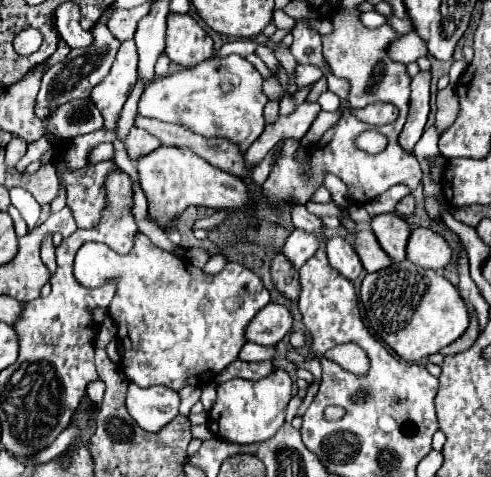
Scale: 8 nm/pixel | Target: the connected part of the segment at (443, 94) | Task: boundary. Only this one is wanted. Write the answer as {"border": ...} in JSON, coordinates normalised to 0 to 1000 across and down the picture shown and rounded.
{"border":[[[910,180],[906,189],[898,189],[890,197],[890,256],[886,256],[886,264],[898,277],[906,277],[927,256],[931,239],[935,239],[935,210],[931,210],[923,184]]]}

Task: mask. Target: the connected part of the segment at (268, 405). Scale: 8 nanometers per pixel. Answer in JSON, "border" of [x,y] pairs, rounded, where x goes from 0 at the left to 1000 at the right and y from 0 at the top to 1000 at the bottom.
{"border":[[[564,771],[552,788],[536,797],[462,797],[442,809],[442,843],[426,864],[430,906],[462,927],[515,931],[540,927],[576,893],[580,860],[593,839],[593,792],[585,780]]]}

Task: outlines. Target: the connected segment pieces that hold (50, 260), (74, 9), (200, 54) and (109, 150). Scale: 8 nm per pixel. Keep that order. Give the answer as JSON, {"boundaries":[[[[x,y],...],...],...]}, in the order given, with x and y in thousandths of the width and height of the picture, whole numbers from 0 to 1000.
{"boundaries":[[[[100,499],[88,507],[84,545],[88,545],[88,553],[100,562],[100,570],[108,574],[108,570],[112,570],[112,516],[108,516],[108,507],[104,507]]],[[[132,4],[116,17],[116,63],[141,101],[177,101],[189,92],[189,71],[161,55],[161,13]]],[[[352,29],[340,38],[336,113],[348,130],[373,143],[393,143],[434,122],[438,101],[426,71],[385,29]]],[[[202,302],[189,310],[181,340],[210,340],[210,335],[230,335],[234,327],[234,306],[230,302]]]]}

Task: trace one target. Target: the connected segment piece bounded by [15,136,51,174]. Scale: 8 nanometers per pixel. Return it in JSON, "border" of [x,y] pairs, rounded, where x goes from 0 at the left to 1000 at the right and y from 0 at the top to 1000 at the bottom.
{"border":[[[84,285],[84,294],[79,294],[79,298],[71,294],[71,298],[63,298],[63,302],[55,306],[51,327],[47,327],[47,331],[35,340],[35,348],[31,348],[31,352],[35,352],[35,356],[47,365],[47,361],[51,361],[51,352],[55,352],[63,340],[79,335],[79,331],[84,331],[84,327],[88,327],[88,323],[100,314],[100,310],[104,310],[104,302],[96,298],[96,289],[88,289],[88,285]]]}

